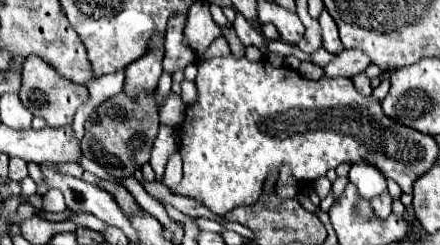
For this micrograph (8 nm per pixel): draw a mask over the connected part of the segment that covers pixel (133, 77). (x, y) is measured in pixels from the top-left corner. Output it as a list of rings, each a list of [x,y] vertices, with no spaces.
[[[155,34],[149,40],[149,48],[147,52],[131,62],[125,68],[125,92],[127,94],[137,94],[137,90],[151,90],[157,86],[157,80],[161,76],[161,62],[163,62],[163,46],[165,46],[165,36],[163,34]]]

